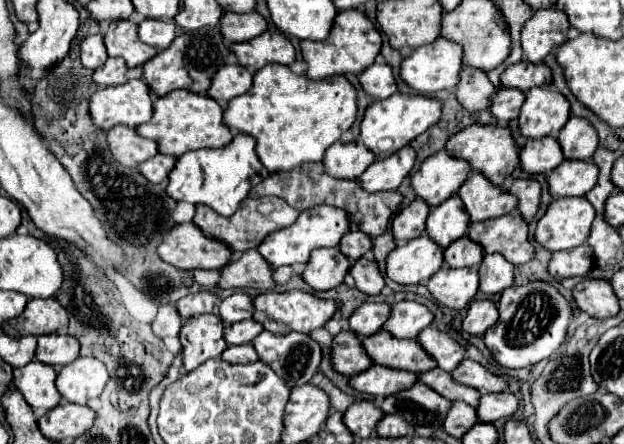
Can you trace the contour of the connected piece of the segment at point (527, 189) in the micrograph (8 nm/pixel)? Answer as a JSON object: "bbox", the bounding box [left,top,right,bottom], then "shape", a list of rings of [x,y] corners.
{"bbox":[506,178,540,222],"shape":[[[526,178],[526,180],[514,180],[510,188],[506,188],[508,194],[514,194],[518,198],[518,212],[520,216],[530,222],[536,212],[538,212],[538,204],[540,204],[540,184],[534,178]]]}

